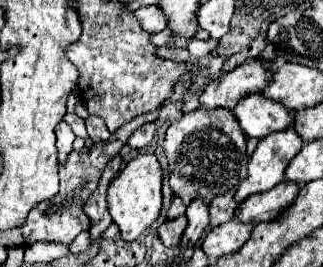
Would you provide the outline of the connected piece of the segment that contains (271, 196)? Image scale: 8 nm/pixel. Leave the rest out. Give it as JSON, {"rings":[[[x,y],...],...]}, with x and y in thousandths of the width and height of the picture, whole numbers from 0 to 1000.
{"rings":[[[873,678],[848,708],[830,708],[824,723],[786,723],[774,730],[743,775],[731,783],[731,813],[749,813],[749,828],[848,828],[873,783],[898,775],[910,738],[923,738],[929,693],[910,678]]]}

